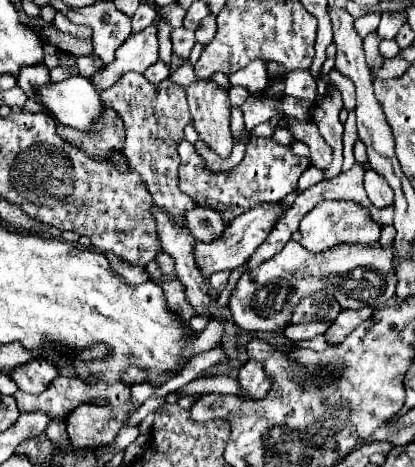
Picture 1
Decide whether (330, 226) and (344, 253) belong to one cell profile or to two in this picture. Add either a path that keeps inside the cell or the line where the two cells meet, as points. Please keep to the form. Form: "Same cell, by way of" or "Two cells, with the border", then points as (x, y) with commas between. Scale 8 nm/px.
Two cells, with the border (299, 242), (306, 250), (314, 254), (326, 251), (338, 244), (371, 246), (379, 243)

